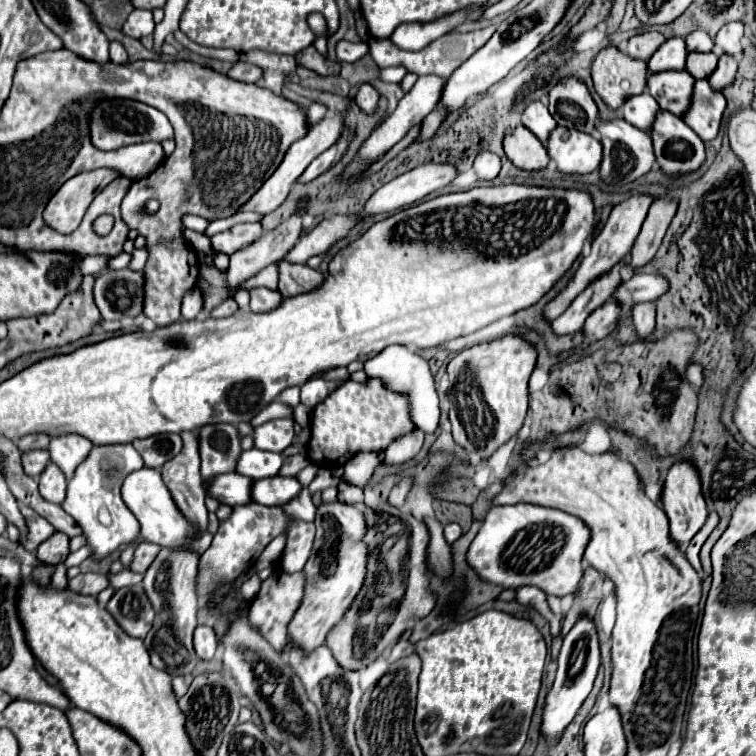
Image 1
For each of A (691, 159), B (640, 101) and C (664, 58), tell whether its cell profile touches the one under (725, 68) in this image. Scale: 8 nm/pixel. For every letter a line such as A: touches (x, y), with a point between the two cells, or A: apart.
A: apart
B: apart
C: apart

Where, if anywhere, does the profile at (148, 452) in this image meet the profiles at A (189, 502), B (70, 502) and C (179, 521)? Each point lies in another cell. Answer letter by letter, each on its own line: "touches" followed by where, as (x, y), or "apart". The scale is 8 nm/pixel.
A: touches (177, 454)
B: touches (139, 453)
C: touches (152, 468)

